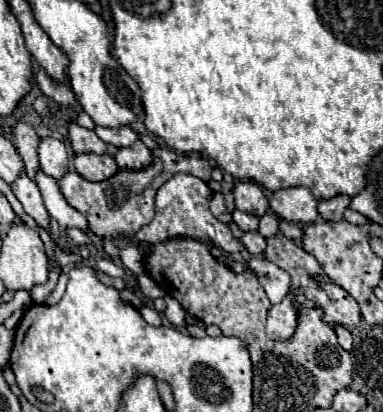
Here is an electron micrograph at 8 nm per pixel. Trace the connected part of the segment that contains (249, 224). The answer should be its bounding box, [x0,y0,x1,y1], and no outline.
[233,211,259,231]

